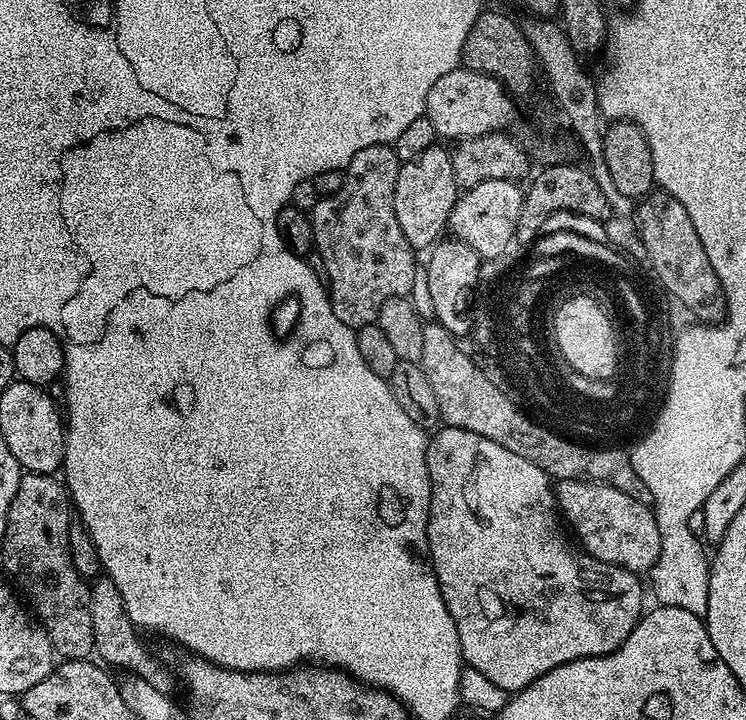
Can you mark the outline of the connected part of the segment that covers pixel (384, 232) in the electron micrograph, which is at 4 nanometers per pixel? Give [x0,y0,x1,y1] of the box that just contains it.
[310,144,418,330]

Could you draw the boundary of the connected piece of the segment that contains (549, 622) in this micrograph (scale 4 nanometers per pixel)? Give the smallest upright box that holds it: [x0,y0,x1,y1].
[426,426,645,694]

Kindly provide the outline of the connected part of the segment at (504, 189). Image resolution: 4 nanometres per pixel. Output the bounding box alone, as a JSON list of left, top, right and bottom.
[447,180,525,257]

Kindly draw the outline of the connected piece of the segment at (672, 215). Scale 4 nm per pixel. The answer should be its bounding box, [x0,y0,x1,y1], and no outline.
[634,190,726,324]

